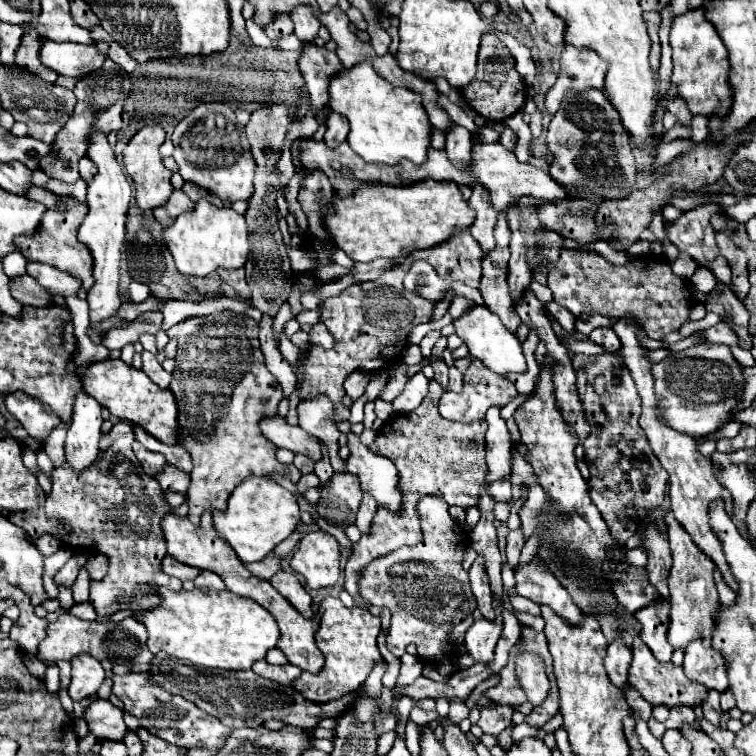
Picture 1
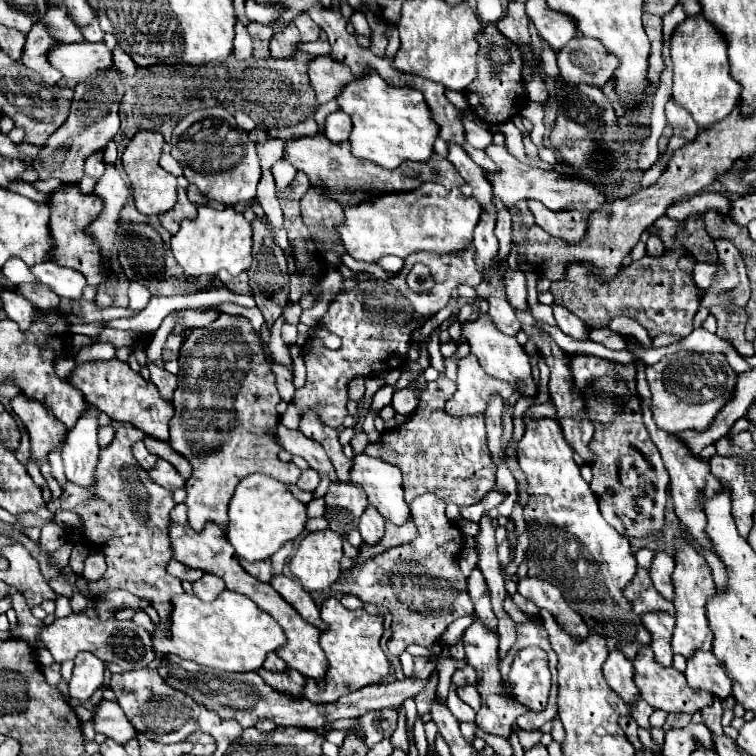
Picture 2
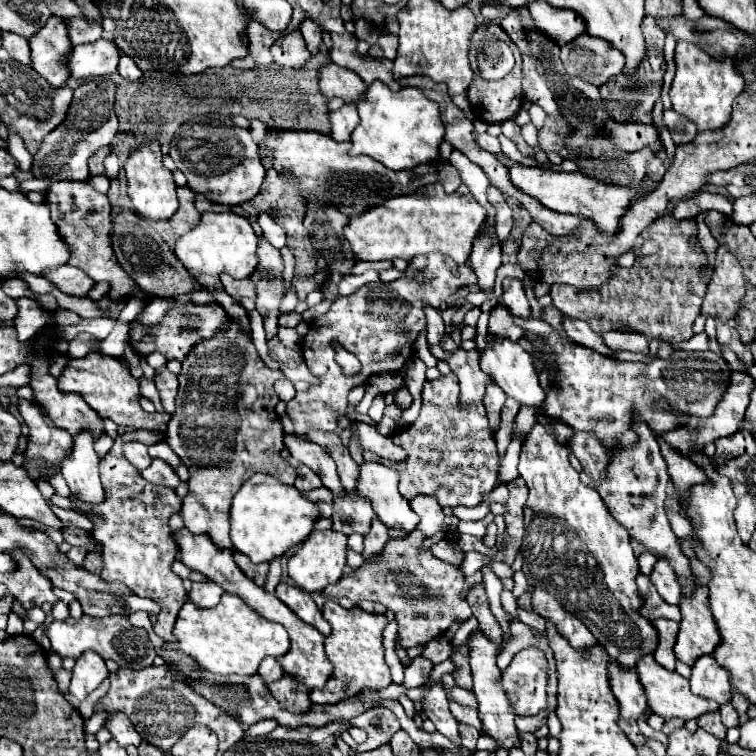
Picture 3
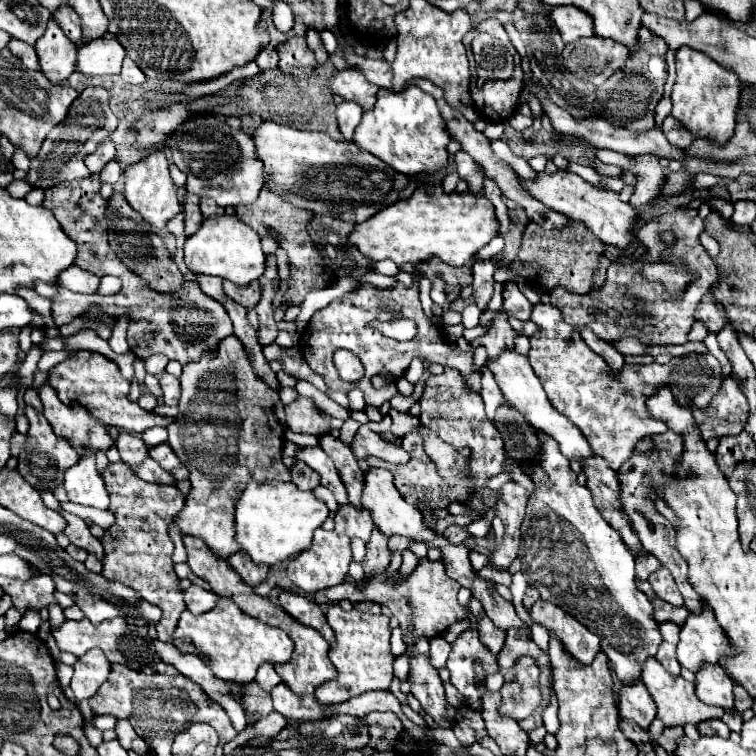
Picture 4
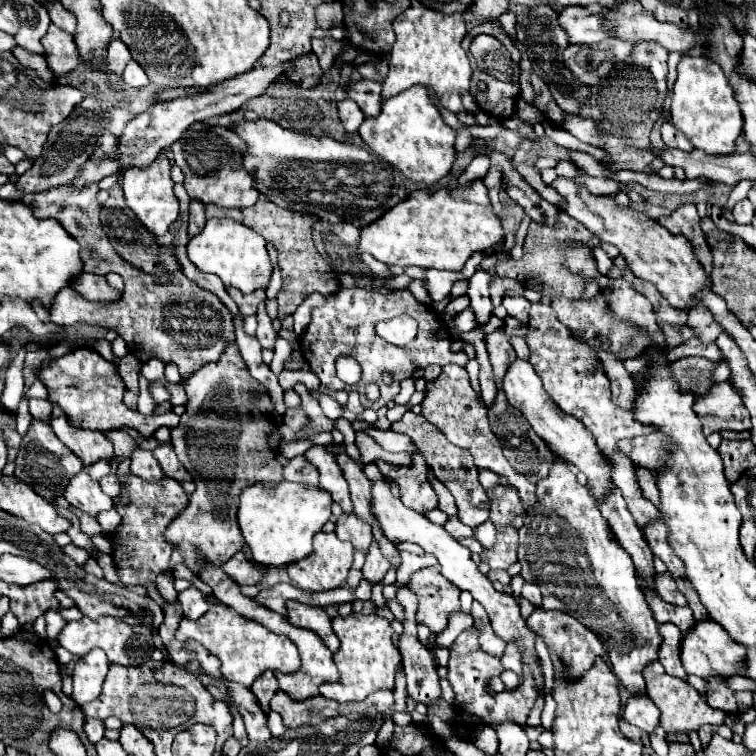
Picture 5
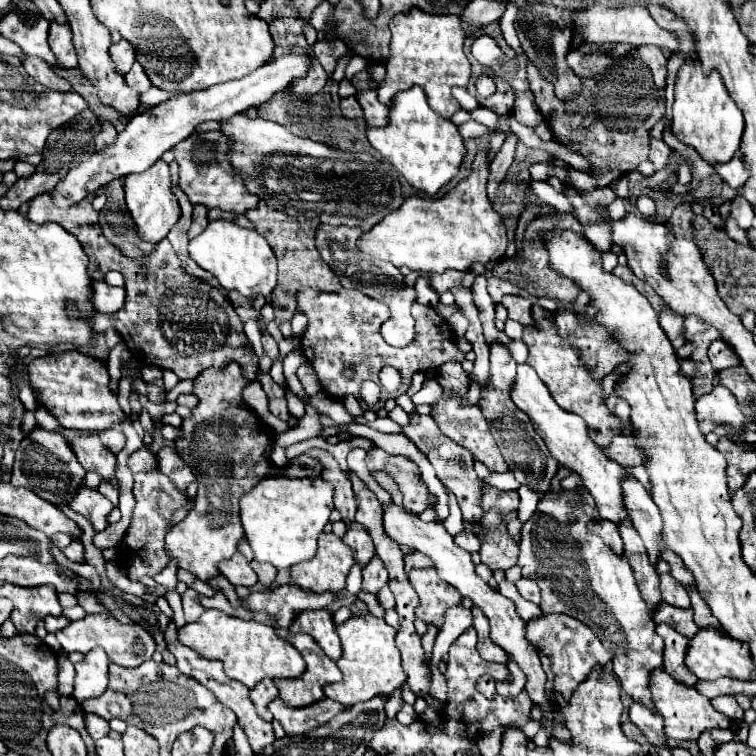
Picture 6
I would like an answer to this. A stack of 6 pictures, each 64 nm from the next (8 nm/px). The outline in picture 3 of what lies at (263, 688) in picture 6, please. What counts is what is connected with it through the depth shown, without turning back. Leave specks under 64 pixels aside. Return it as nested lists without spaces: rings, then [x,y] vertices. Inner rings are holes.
[[[268,656],[268,658],[262,660],[262,664],[260,664],[260,668],[258,668],[258,674],[260,674],[260,676],[264,678],[264,682],[268,684],[268,682],[274,682],[274,680],[282,678],[282,676],[284,676],[284,670],[280,668],[280,664],[278,664],[276,658]]]

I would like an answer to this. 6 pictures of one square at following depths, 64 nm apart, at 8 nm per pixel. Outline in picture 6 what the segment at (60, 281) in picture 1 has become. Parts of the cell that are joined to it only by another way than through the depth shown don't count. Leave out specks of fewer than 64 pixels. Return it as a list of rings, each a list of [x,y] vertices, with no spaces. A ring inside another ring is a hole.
[[[92,280],[92,304],[102,312],[116,312],[124,306],[124,288],[108,286],[104,280]]]

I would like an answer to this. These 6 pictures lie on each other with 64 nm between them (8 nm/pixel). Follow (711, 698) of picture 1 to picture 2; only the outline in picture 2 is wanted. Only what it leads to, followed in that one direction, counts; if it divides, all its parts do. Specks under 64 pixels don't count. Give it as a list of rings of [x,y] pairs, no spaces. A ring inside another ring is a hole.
[[[714,696],[714,702],[712,702],[708,708],[704,708],[702,720],[704,720],[704,724],[710,728],[710,732],[714,732],[714,734],[718,734],[718,736],[722,734],[720,716],[722,716],[722,706],[720,706],[720,700],[716,700],[716,696]]]

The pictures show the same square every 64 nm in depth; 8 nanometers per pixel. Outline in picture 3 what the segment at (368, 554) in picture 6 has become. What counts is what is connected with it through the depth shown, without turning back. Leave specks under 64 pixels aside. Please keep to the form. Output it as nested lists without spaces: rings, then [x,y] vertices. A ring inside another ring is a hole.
[[[344,490],[344,496],[336,496],[336,494],[332,496],[334,496],[332,528],[342,534],[352,534],[352,532],[366,534],[374,518],[374,512],[368,500],[364,500],[364,496],[360,496],[358,492],[346,492],[346,490]]]

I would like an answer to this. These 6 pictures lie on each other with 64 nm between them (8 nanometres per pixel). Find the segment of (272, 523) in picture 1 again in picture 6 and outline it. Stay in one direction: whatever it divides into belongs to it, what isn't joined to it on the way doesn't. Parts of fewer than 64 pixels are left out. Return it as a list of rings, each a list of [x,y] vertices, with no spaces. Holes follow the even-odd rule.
[[[320,476],[314,478],[266,478],[260,484],[256,484],[250,492],[246,492],[240,498],[240,520],[246,534],[246,540],[254,552],[254,558],[258,562],[268,562],[274,568],[290,568],[296,562],[308,560],[316,554],[316,540],[324,526],[328,524],[328,516],[334,508],[334,488],[324,482]]]

